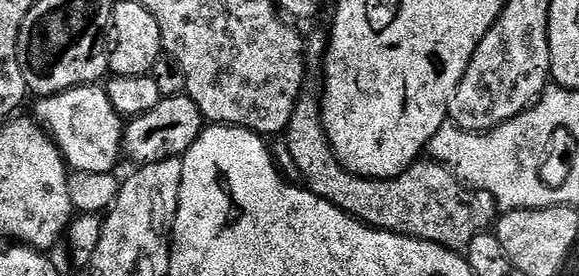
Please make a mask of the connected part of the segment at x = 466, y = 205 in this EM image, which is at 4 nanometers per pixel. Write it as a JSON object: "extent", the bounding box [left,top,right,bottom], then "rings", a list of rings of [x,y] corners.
{"extent":[283,93,499,252],"rings":[[[302,93],[295,113],[285,126],[283,140],[302,175],[304,186],[323,201],[346,211],[354,219],[397,235],[412,235],[428,243],[439,243],[448,251],[464,252],[475,237],[486,234],[499,218],[499,208],[486,191],[475,191],[460,183],[440,163],[418,161],[394,179],[365,179],[352,175],[335,157],[321,120],[321,101],[316,94]]]}

